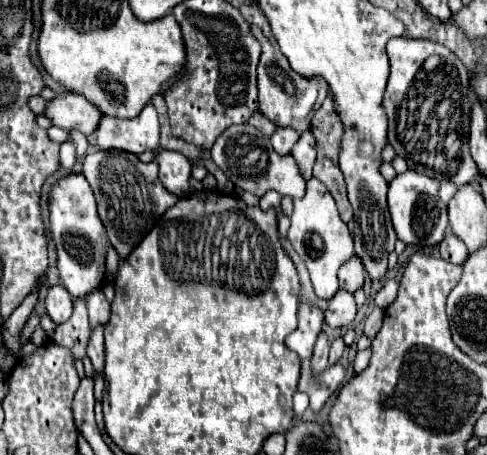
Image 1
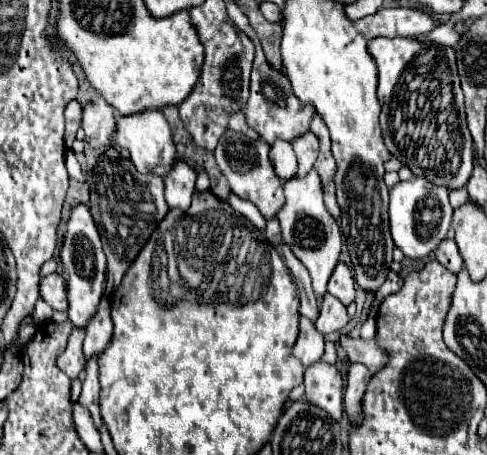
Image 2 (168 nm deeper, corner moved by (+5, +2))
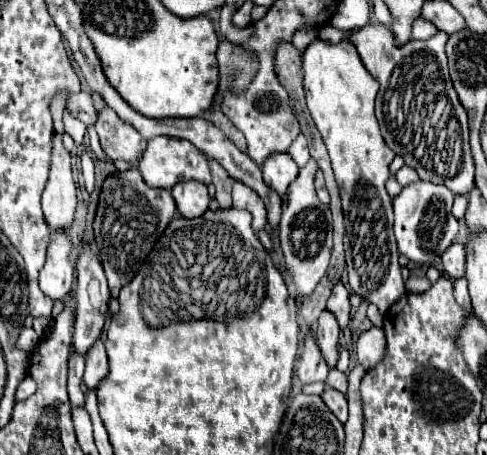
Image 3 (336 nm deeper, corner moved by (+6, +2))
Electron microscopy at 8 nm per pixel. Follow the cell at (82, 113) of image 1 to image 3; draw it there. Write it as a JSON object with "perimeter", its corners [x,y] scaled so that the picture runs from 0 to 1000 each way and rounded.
{"perimeter":[[[205,242],[193,281],[201,290],[209,330],[226,352],[259,352],[267,360],[283,356],[300,308],[267,273],[251,268],[234,242]]]}

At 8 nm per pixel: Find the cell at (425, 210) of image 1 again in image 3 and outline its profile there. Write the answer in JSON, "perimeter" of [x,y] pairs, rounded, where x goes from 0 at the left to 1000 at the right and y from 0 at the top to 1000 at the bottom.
{"perimeter":[[[854,396],[825,413],[817,431],[805,435],[809,448],[809,514],[821,558],[858,580],[891,576],[936,523],[940,484],[928,475],[932,426],[908,409],[871,396]]]}

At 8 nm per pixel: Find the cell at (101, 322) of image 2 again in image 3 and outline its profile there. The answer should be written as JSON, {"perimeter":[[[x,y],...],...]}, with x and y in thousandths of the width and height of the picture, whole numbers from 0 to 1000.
{"perimeter":[[[209,743],[197,747],[197,756],[177,778],[177,818],[172,818],[172,844],[181,853],[197,853],[201,835],[209,835],[222,822],[222,787],[214,769]]]}

